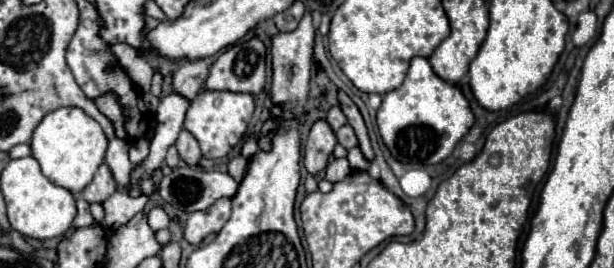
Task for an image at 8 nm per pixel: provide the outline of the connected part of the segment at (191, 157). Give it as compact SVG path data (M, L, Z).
M181 131L179 137L177 137L177 143L175 143L181 159L187 163L187 165L199 165L201 161L201 151L199 151L199 145L197 145L197 139L189 133L189 131Z

